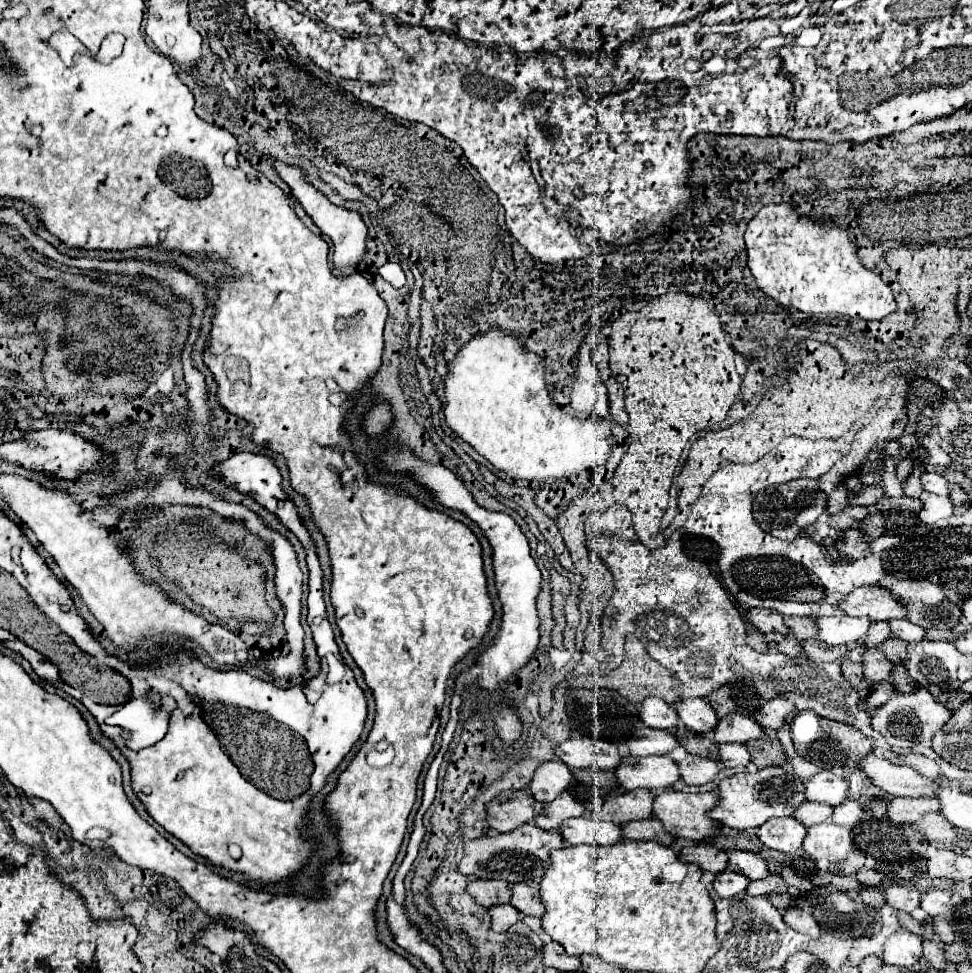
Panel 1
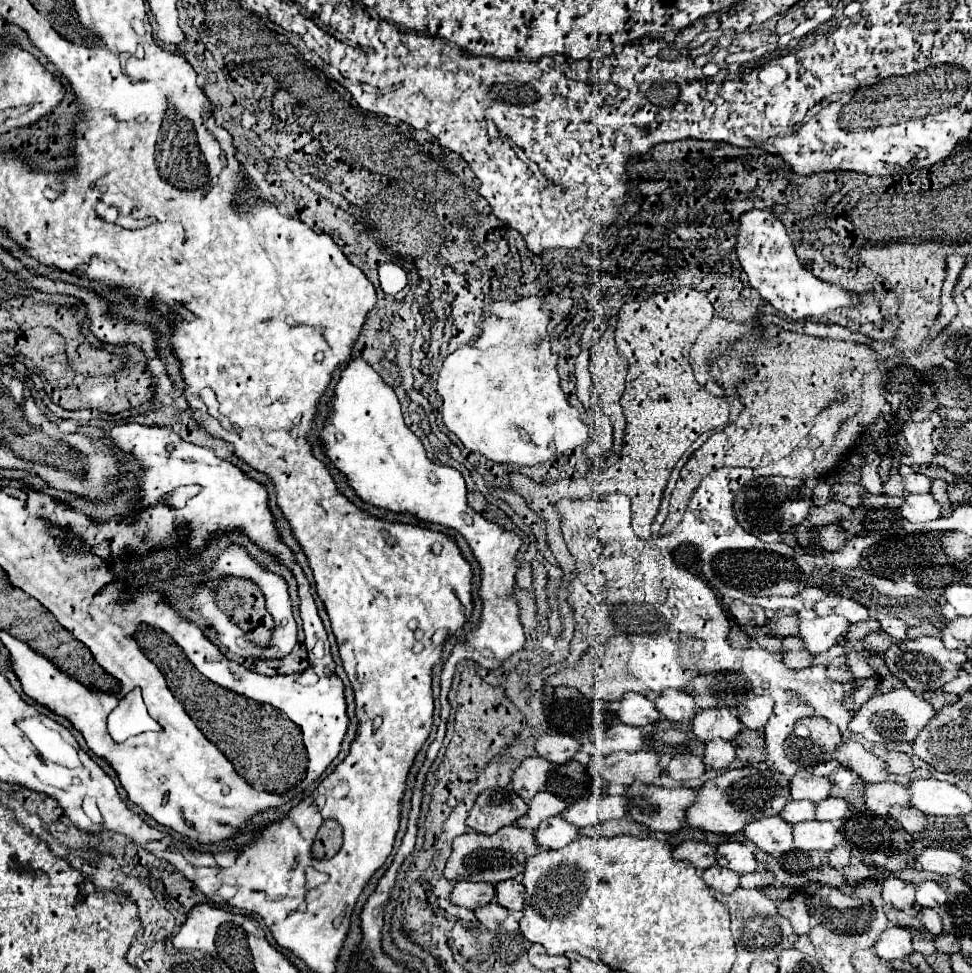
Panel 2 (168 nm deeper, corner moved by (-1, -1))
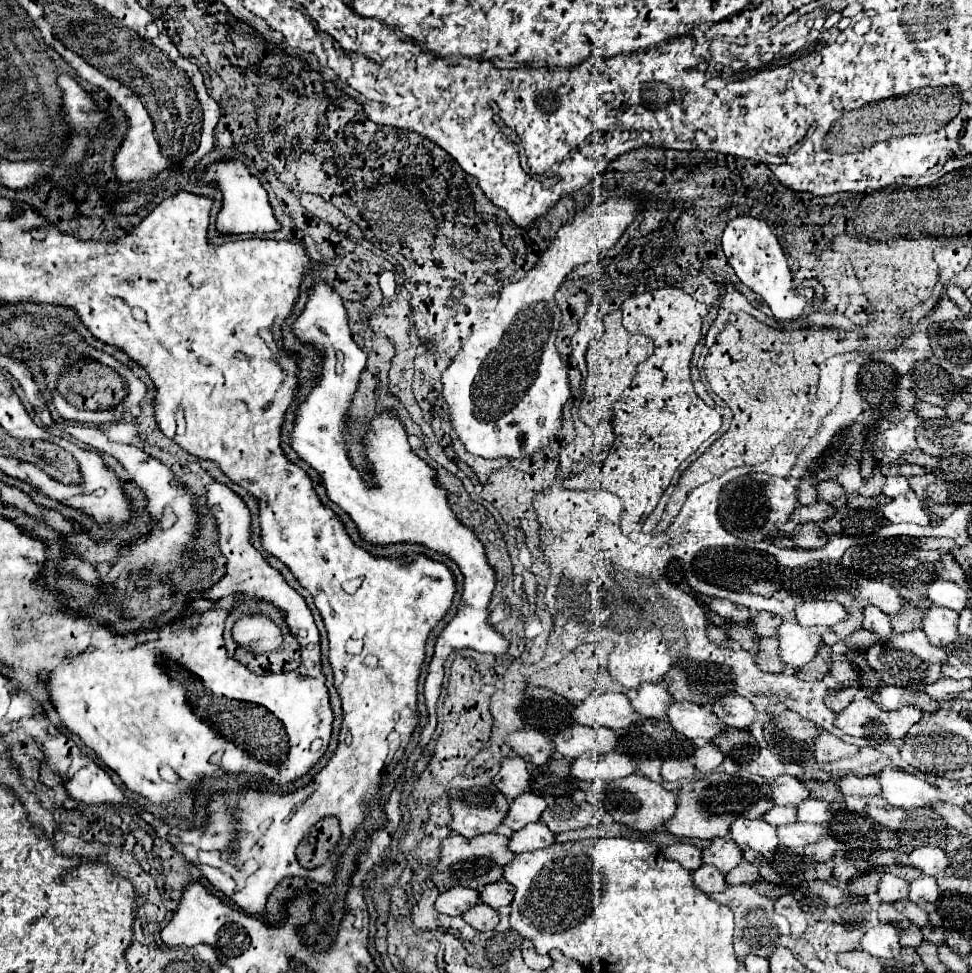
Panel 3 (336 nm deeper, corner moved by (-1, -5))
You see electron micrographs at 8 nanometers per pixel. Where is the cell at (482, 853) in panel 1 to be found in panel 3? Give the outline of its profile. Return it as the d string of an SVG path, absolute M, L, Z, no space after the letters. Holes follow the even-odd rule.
M451 834L443 840L441 846L441 858L433 874L433 882L439 888L439 892L449 890L451 886L465 886L483 890L487 884L503 880L503 868L515 860L515 854L507 848L509 836L501 834L483 834L477 838L463 838L461 834Z

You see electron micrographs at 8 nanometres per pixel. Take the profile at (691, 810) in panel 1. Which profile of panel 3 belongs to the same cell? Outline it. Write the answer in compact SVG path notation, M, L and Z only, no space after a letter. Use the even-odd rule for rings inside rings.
M631 774L629 778L621 778L605 784L601 790L599 806L603 806L613 816L615 822L621 822L639 832L653 832L657 826L663 826L677 810L677 794L665 790L661 784L651 782L641 774Z

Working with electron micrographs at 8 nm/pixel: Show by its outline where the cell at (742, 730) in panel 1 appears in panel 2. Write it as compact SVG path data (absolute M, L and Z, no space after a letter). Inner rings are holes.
M707 708L707 710L697 710L691 728L701 742L707 742L711 738L731 740L741 730L741 722L727 708Z

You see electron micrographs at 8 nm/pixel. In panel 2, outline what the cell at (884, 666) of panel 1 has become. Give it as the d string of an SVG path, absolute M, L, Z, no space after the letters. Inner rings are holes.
M861 650L861 652L849 652L847 654L847 664L853 672L855 678L873 678L875 676L875 670L867 664L867 652Z

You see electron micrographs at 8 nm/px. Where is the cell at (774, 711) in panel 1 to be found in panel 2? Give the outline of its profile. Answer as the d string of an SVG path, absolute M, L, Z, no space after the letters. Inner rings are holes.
M769 696L747 698L735 708L735 712L743 726L747 726L751 730L763 730L763 726L767 724L767 720L773 712L773 698L769 698Z

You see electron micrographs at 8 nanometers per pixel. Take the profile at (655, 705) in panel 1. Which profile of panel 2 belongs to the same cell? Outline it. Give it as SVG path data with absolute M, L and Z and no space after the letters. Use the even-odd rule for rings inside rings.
M627 692L621 696L621 700L617 702L617 708L615 708L615 716L619 722L637 726L637 728L651 726L651 724L655 724L655 720L663 718L649 698L635 694L635 692Z

